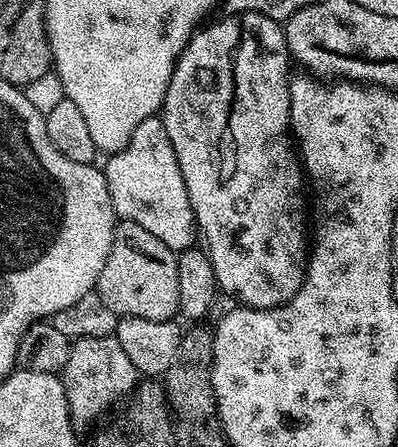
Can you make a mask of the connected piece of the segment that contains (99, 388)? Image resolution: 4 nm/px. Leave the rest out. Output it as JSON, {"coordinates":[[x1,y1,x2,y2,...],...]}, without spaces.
{"coordinates":[[115,335,77,337,69,344,62,380,68,400,68,414,72,416,73,426,81,427,98,420,119,397,127,393,129,396,138,384,138,374]]}

